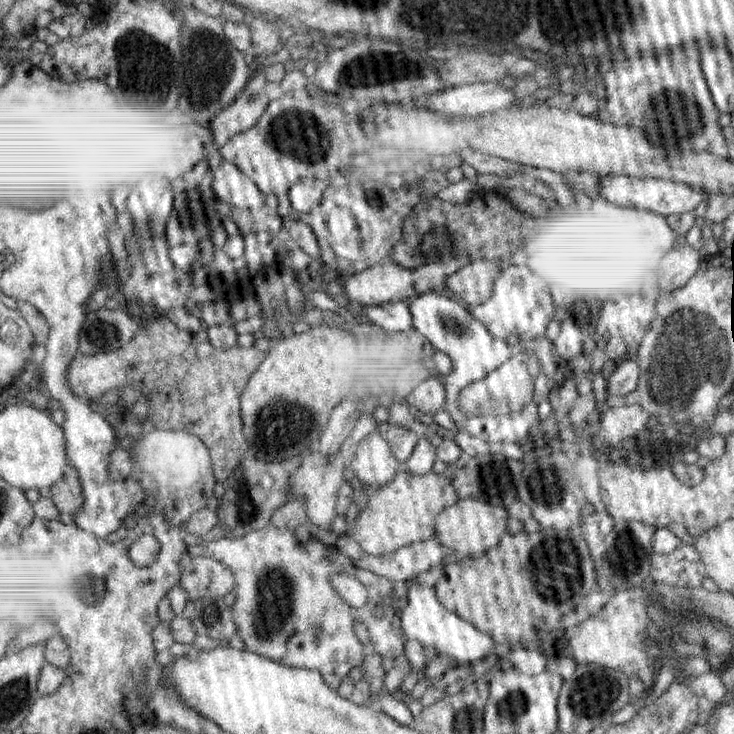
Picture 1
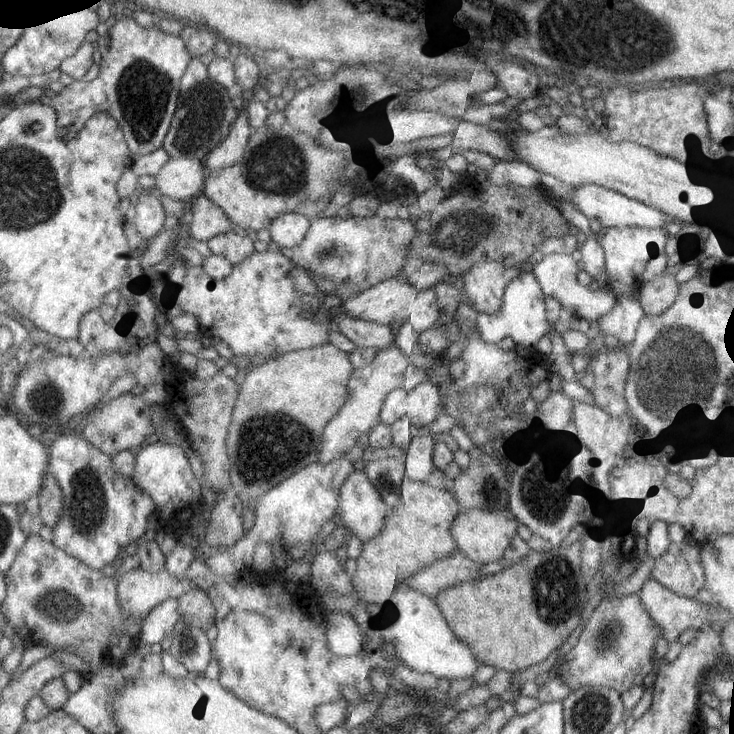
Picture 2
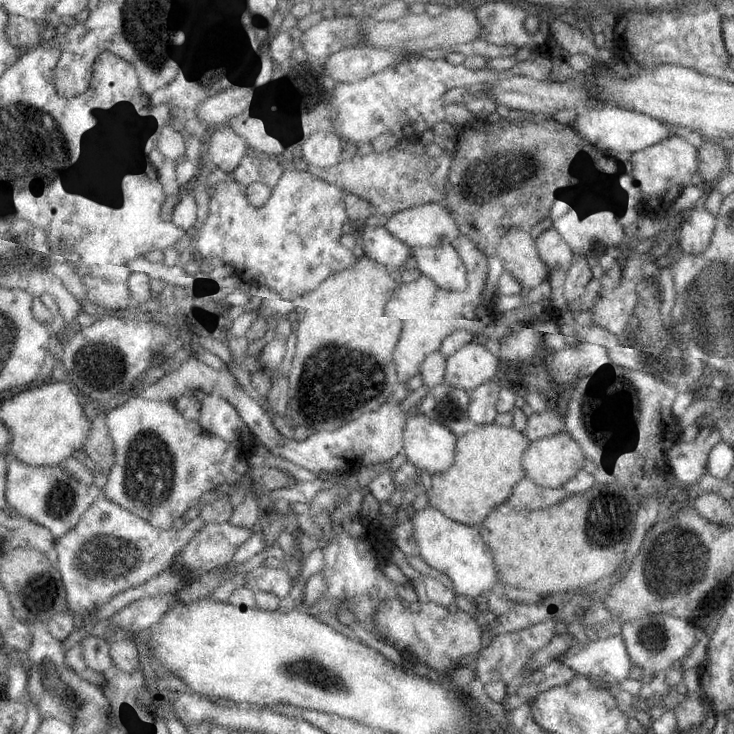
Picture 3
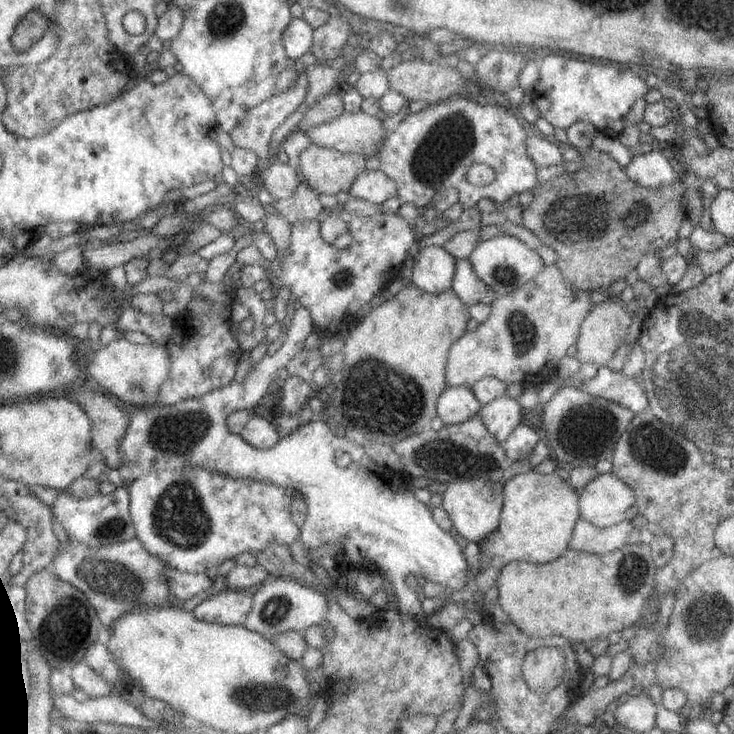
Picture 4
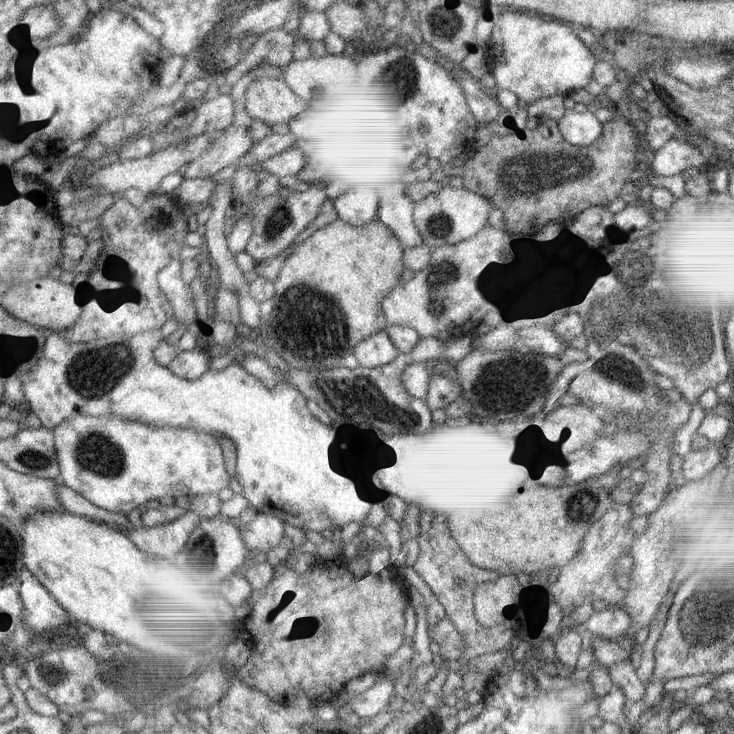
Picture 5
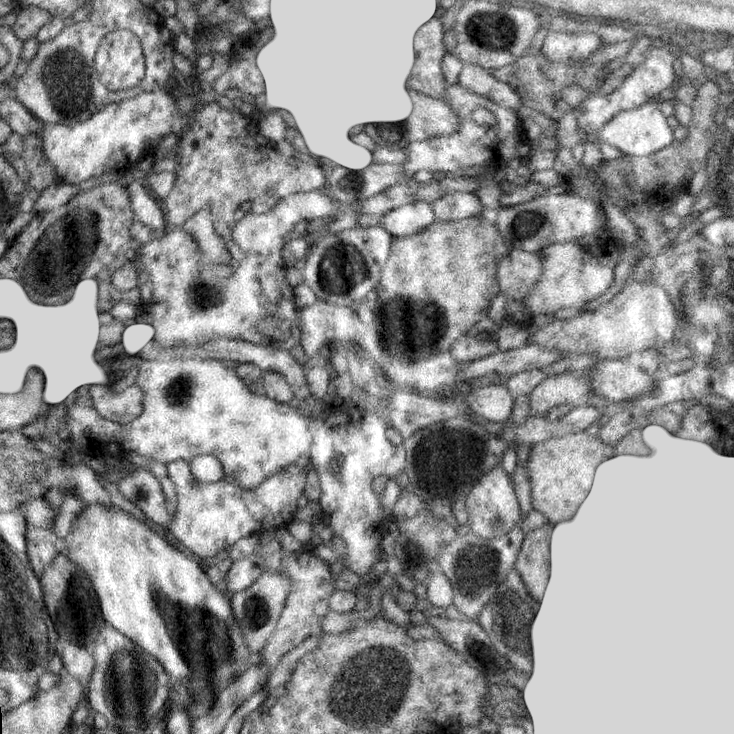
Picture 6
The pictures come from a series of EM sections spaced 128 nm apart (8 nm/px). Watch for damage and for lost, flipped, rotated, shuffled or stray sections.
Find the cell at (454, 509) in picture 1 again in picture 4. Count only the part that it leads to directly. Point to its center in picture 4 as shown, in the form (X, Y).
(606, 500)

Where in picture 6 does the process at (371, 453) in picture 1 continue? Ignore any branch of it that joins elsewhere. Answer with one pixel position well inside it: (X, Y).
(493, 509)

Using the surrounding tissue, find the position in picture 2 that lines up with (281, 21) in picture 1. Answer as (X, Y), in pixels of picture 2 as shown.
(262, 55)

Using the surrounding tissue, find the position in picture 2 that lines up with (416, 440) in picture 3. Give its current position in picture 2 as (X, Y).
(350, 512)

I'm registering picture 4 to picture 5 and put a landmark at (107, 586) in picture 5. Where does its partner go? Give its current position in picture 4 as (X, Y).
(172, 659)

